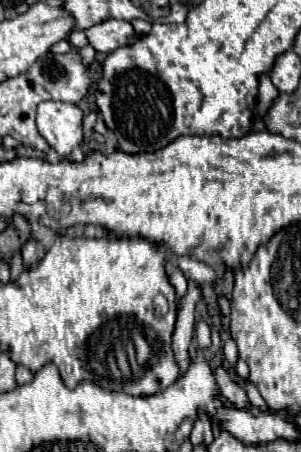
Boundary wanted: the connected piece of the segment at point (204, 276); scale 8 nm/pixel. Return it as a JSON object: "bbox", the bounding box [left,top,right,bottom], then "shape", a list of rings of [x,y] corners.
{"bbox":[177,256,217,284],"shape":[[[179,256],[177,266],[181,268],[181,272],[185,274],[187,280],[195,280],[195,282],[203,282],[203,284],[215,284],[217,282],[215,270],[209,268],[207,264],[191,258],[191,256]]]}

